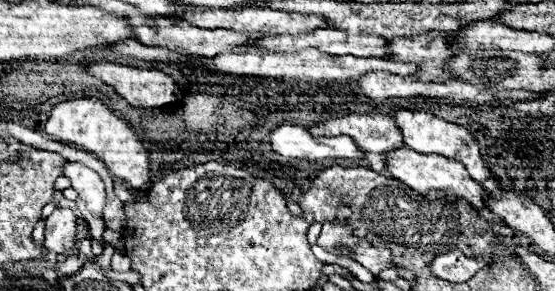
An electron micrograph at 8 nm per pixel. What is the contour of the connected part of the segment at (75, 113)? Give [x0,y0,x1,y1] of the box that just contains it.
[45,97,149,189]

